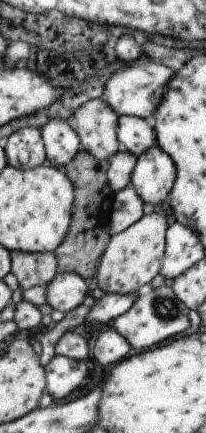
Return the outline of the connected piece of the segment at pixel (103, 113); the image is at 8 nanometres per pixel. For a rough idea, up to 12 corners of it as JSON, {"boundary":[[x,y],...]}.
{"boundary":[[102,98],[69,123],[82,150],[110,160],[123,148],[116,109]]}

